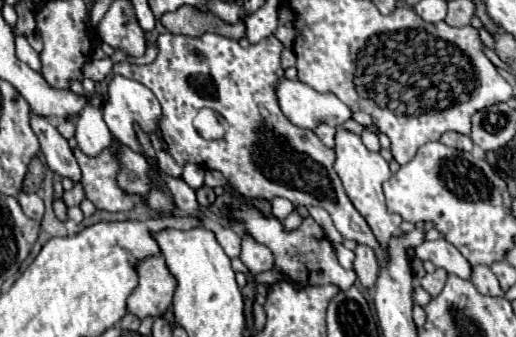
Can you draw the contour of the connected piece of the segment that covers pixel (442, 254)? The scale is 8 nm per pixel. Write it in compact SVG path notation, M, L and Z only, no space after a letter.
M446 240L422 242L420 246L416 246L416 256L420 260L434 262L438 268L444 268L450 274L456 274L464 280L470 280L472 264Z

